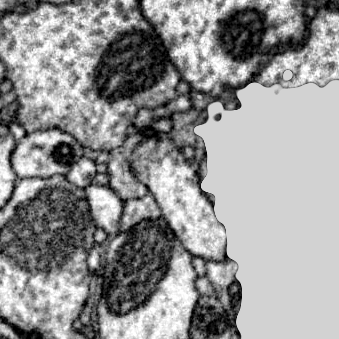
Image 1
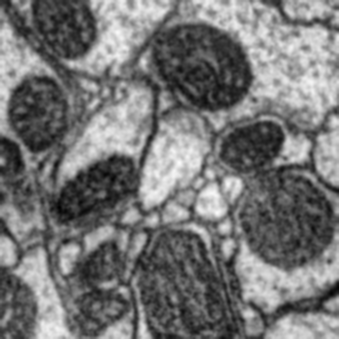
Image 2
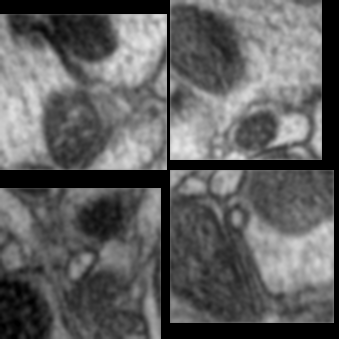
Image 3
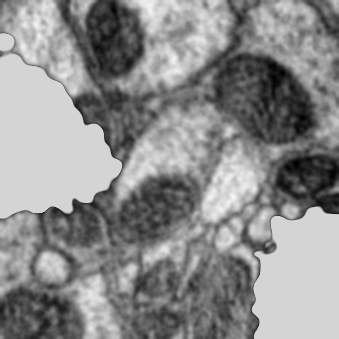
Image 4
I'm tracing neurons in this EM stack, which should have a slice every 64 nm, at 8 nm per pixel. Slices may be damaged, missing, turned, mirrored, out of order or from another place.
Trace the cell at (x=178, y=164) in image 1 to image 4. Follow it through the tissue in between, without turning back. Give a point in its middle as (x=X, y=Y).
(x=241, y=174)

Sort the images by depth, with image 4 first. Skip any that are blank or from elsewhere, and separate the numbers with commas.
4, 2, 3, 1

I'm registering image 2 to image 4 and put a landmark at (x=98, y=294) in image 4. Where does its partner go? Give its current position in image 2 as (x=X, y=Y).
(x=45, y=277)

